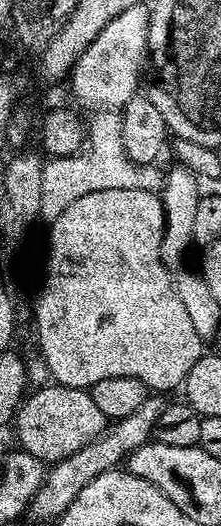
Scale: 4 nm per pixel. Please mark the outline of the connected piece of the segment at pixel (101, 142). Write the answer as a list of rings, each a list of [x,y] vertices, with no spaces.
[[[98,110],[86,122],[86,141],[84,149],[69,158],[49,157],[43,163],[42,172],[42,208],[40,217],[45,223],[51,224],[55,218],[62,216],[74,200],[87,196],[90,192],[106,192],[109,188],[134,188],[135,190],[147,189],[147,183],[142,175],[142,167],[126,156],[126,148],[122,148],[122,120],[116,110]]]

